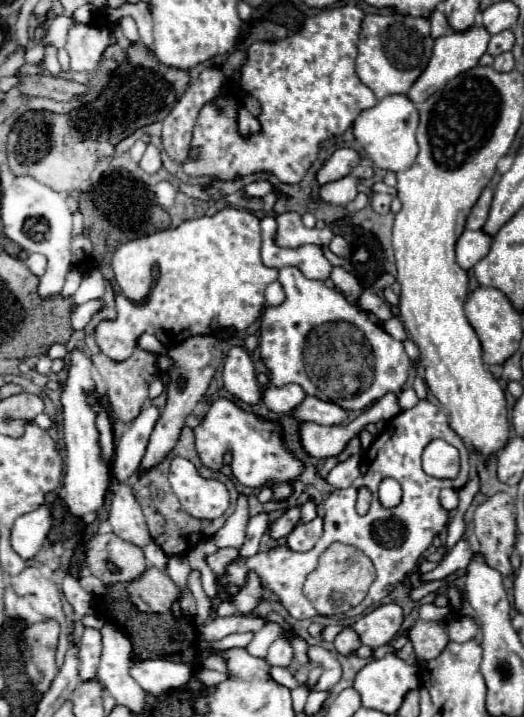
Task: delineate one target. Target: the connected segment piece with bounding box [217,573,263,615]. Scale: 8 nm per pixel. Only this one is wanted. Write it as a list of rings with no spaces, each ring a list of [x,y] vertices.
[[[247,573],[247,581],[243,583],[243,589],[227,601],[223,601],[217,609],[219,615],[245,615],[253,613],[255,607],[263,601],[263,585],[255,573]]]

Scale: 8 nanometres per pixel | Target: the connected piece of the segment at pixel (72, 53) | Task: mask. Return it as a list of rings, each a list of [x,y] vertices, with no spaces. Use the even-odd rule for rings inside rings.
[[[77,25],[69,31],[67,51],[73,71],[89,73],[99,65],[107,47],[107,33],[109,29],[105,25]]]

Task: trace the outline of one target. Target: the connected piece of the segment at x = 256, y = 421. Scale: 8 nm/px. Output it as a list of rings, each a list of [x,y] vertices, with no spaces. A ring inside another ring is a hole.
[[[217,399],[211,405],[205,419],[201,421],[201,425],[195,427],[195,447],[199,451],[203,465],[207,465],[213,471],[221,469],[225,451],[231,451],[233,453],[231,469],[235,479],[247,487],[261,487],[265,483],[271,483],[275,501],[281,501],[291,495],[289,481],[293,481],[303,467],[281,447],[279,425],[263,421],[261,417],[239,409],[229,399]]]

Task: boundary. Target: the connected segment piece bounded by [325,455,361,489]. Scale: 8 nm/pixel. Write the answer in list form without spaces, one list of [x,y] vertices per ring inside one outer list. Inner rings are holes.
[[[353,455],[353,457],[349,457],[347,461],[339,463],[339,465],[325,477],[325,481],[327,481],[329,485],[337,487],[337,489],[349,487],[349,485],[355,481],[355,477],[359,475],[359,459],[361,459],[361,455]]]

